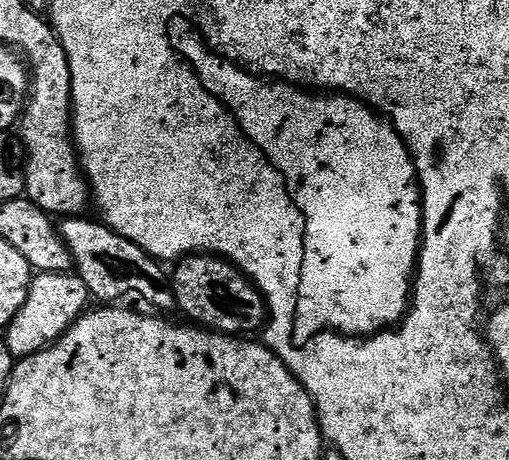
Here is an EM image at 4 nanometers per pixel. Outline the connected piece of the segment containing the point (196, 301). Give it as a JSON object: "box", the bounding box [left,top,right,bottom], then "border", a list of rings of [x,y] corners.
{"box":[171,255,266,335],"border":[[[190,255],[176,262],[174,269],[177,270],[171,273],[173,299],[176,308],[181,308],[192,324],[226,335],[253,335],[266,324],[264,297],[232,261],[212,255]]]}

